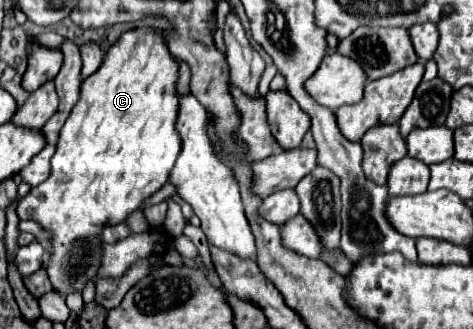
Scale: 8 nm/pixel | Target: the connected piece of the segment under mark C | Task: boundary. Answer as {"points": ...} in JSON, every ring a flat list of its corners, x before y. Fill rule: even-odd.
{"points":[[140,27,122,33,114,45,110,45,100,69,82,81,80,101,60,131,50,177,38,187,32,187,16,207,20,219,34,219,44,229,52,231,48,255,42,265,48,269,54,291,64,297,74,291,80,293,86,281,96,279,98,259,102,255,102,241,98,239,102,227,122,223,142,205,144,199,156,193,168,181,170,171,180,155,182,139,176,129,180,103,176,83,180,63,168,49,166,33,168,31]]}

